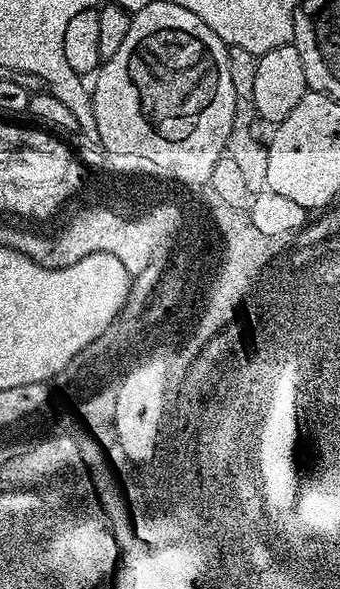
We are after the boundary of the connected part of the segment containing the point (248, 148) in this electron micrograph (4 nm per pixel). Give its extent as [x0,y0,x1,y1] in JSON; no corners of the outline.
[225,47,268,195]

